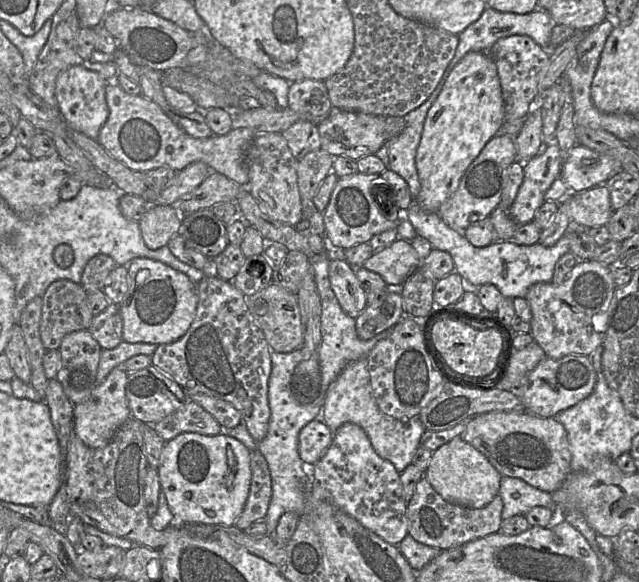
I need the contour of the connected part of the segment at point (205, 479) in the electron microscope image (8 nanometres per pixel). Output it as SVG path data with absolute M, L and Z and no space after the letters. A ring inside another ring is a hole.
M227 431L215 436L186 432L167 441L157 472L176 521L181 524L234 525L250 491L250 454L251 451Z

